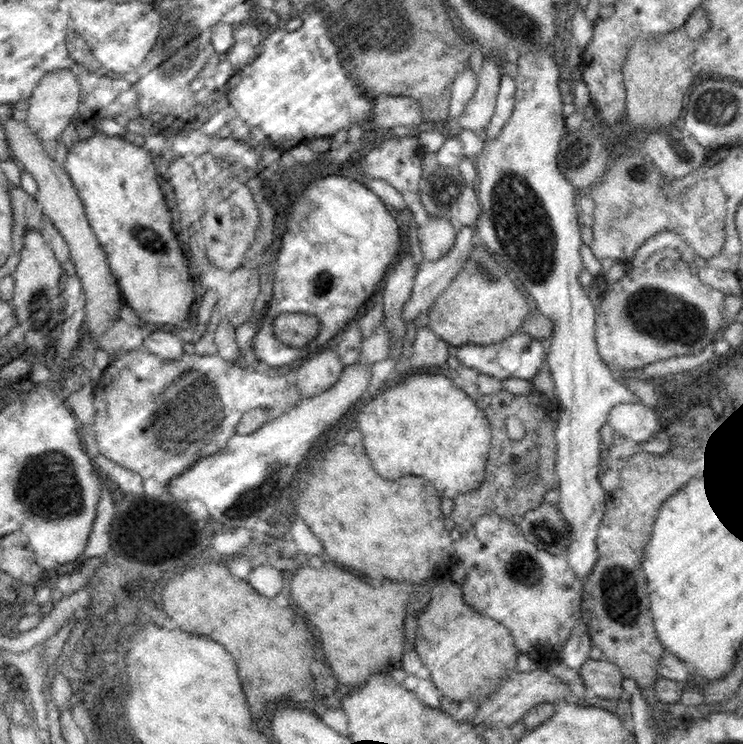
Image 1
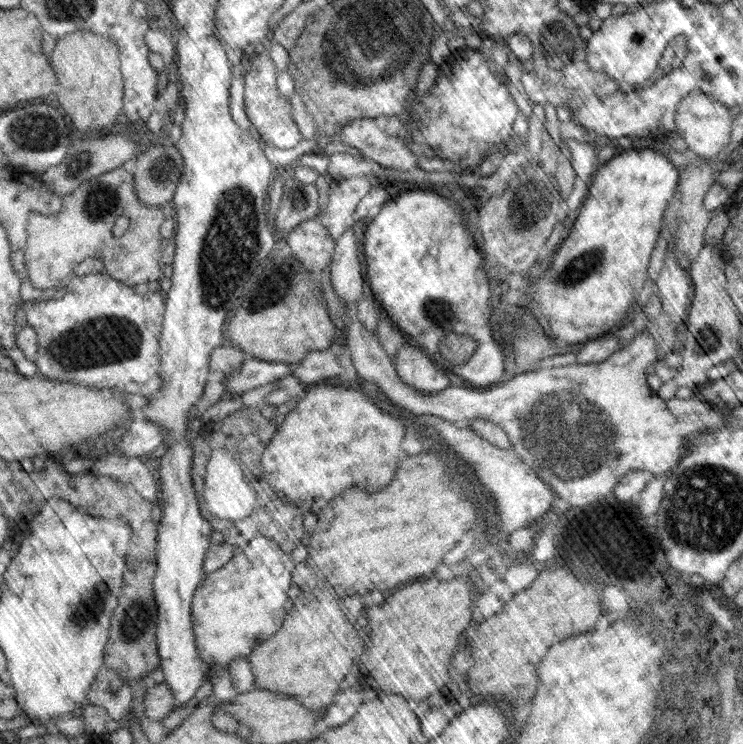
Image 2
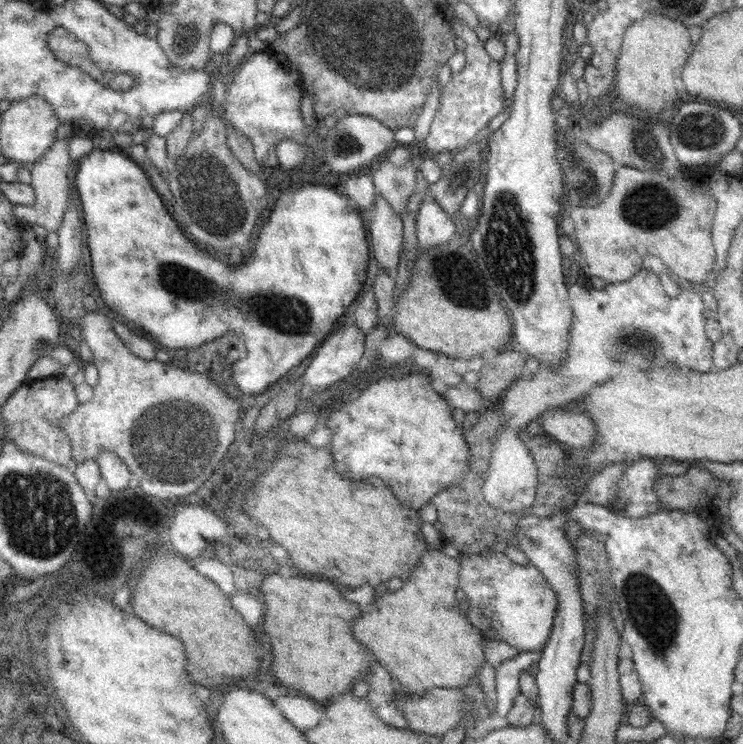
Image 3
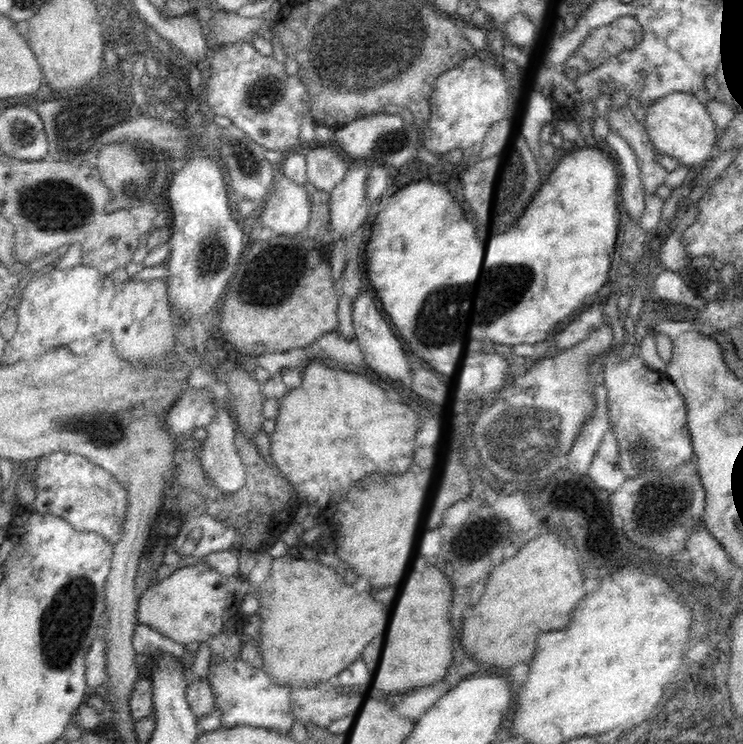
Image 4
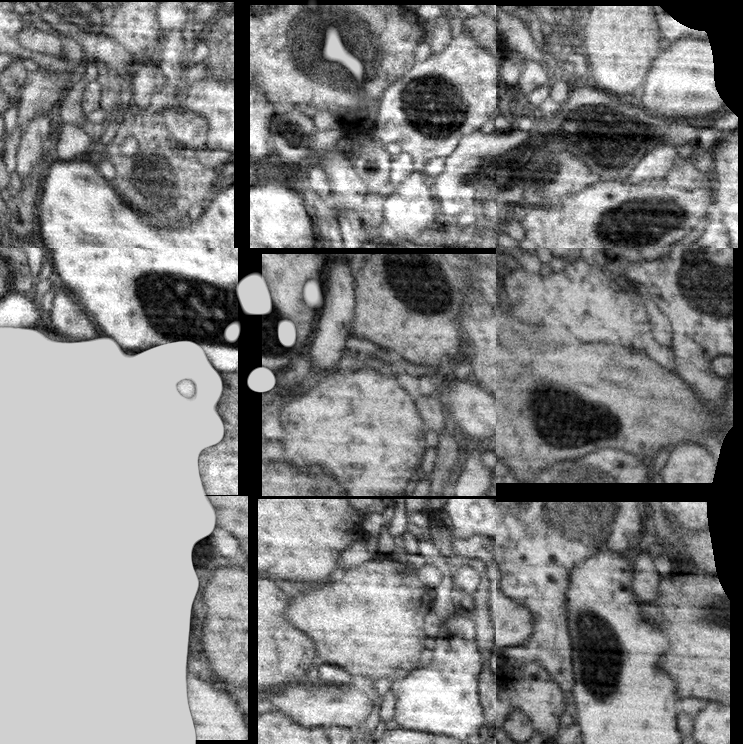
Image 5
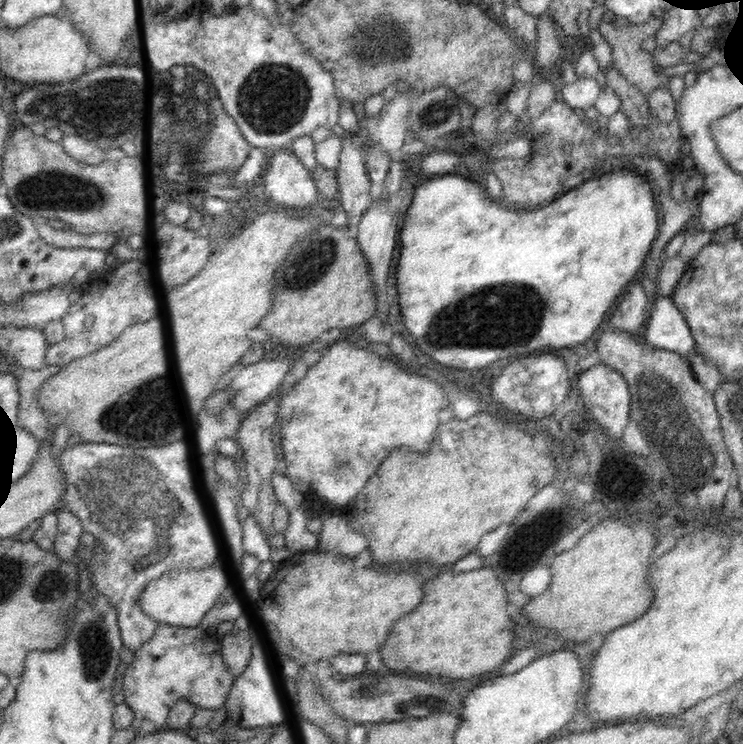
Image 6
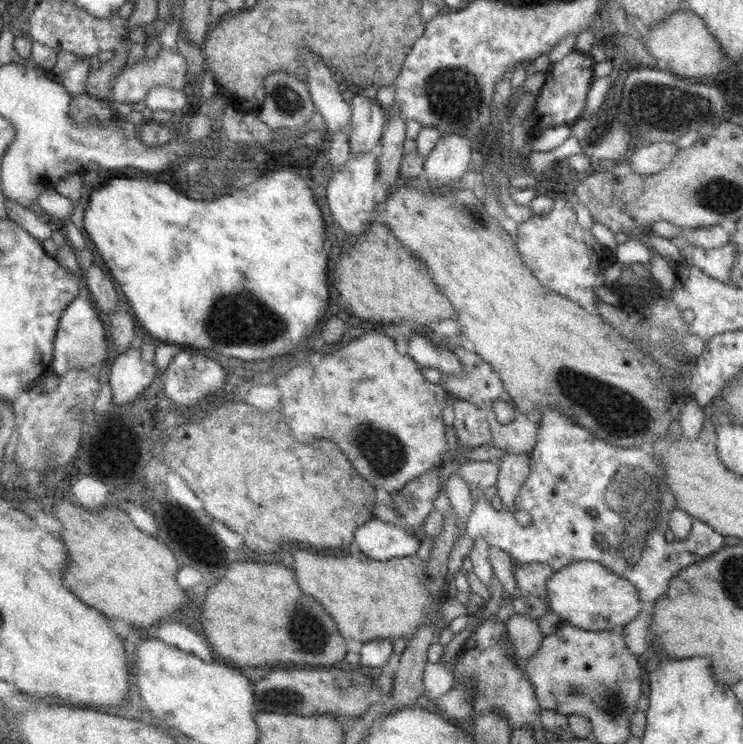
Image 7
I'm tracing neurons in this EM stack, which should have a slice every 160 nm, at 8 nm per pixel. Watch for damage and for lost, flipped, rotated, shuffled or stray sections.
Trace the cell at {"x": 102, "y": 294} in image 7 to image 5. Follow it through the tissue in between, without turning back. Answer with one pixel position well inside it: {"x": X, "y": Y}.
{"x": 68, "y": 318}

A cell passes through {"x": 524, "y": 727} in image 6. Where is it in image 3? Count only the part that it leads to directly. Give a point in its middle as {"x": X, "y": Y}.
{"x": 255, "y": 732}

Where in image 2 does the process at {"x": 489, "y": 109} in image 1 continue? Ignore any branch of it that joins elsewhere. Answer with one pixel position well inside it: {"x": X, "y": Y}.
{"x": 265, "y": 109}

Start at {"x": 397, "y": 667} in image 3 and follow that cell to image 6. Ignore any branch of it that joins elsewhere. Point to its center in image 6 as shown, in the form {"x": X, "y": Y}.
{"x": 318, "y": 607}

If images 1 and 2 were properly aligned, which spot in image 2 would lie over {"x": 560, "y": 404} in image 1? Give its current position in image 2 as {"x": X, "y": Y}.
{"x": 192, "y": 427}

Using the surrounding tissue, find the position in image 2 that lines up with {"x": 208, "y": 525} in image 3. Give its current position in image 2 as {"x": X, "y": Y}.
{"x": 534, "y": 525}

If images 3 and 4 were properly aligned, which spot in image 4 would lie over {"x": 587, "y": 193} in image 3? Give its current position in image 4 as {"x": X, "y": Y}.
{"x": 130, "y": 193}

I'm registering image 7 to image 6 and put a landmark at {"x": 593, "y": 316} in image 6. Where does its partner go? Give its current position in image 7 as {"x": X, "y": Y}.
{"x": 145, "y": 315}

